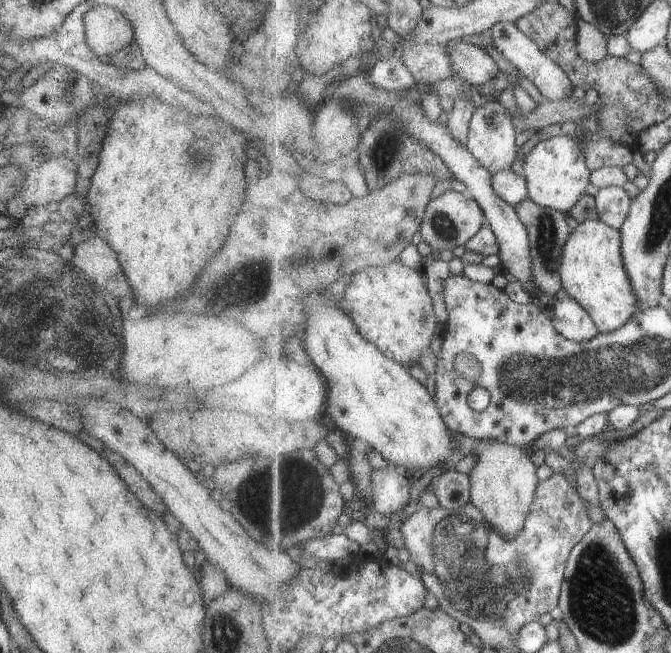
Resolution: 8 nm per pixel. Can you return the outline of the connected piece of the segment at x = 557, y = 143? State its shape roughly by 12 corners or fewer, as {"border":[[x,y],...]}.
{"border":[[549,137],[522,165],[530,200],[567,213],[591,171],[579,140]]}

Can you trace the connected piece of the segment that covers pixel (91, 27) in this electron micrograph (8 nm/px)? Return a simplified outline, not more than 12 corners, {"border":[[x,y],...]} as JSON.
{"border":[[117,8],[83,12],[87,47],[111,57],[134,44],[133,26]]}

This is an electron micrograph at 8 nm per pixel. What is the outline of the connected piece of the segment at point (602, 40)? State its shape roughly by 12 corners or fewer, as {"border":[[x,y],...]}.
{"border":[[578,19],[577,52],[587,62],[608,56],[608,36]]}

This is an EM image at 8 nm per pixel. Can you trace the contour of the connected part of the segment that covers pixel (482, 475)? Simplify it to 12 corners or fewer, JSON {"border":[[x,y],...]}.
{"border":[[478,440],[472,504],[517,540],[541,480],[521,446]]}

